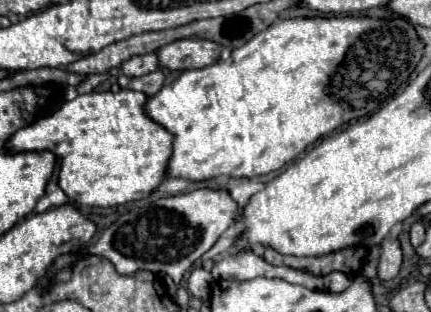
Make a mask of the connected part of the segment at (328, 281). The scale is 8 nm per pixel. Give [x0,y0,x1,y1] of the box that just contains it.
[323,271,351,293]

